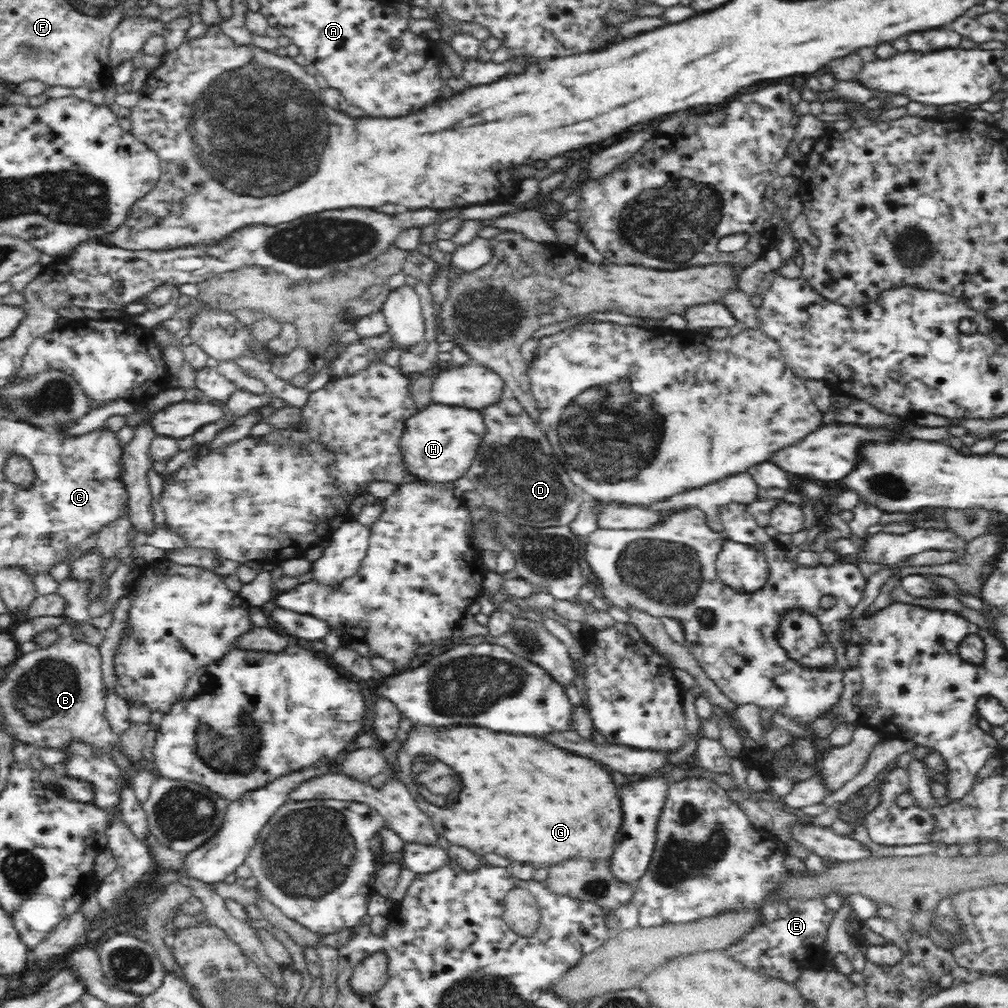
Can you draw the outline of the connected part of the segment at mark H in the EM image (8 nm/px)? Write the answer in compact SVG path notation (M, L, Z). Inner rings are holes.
M430 403L406 418L399 438L399 451L412 476L424 482L454 482L465 476L484 433L484 420L477 410Z

